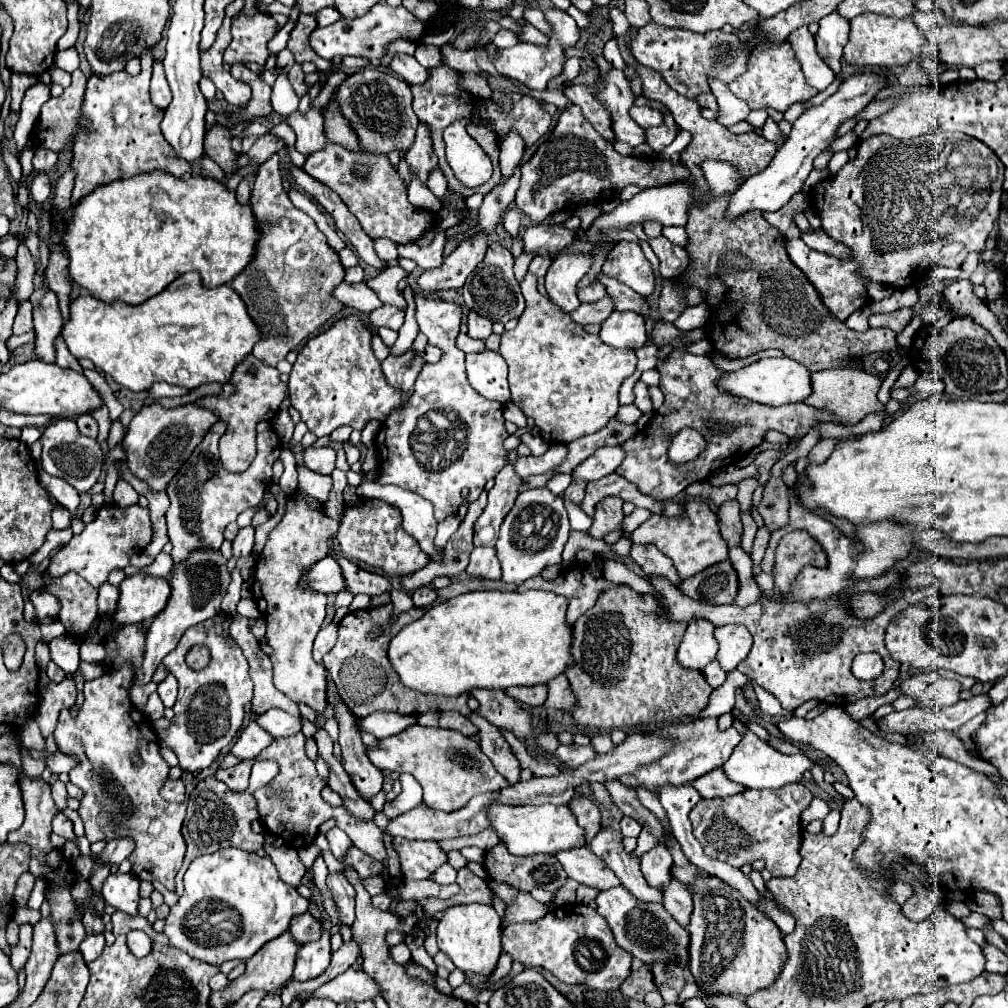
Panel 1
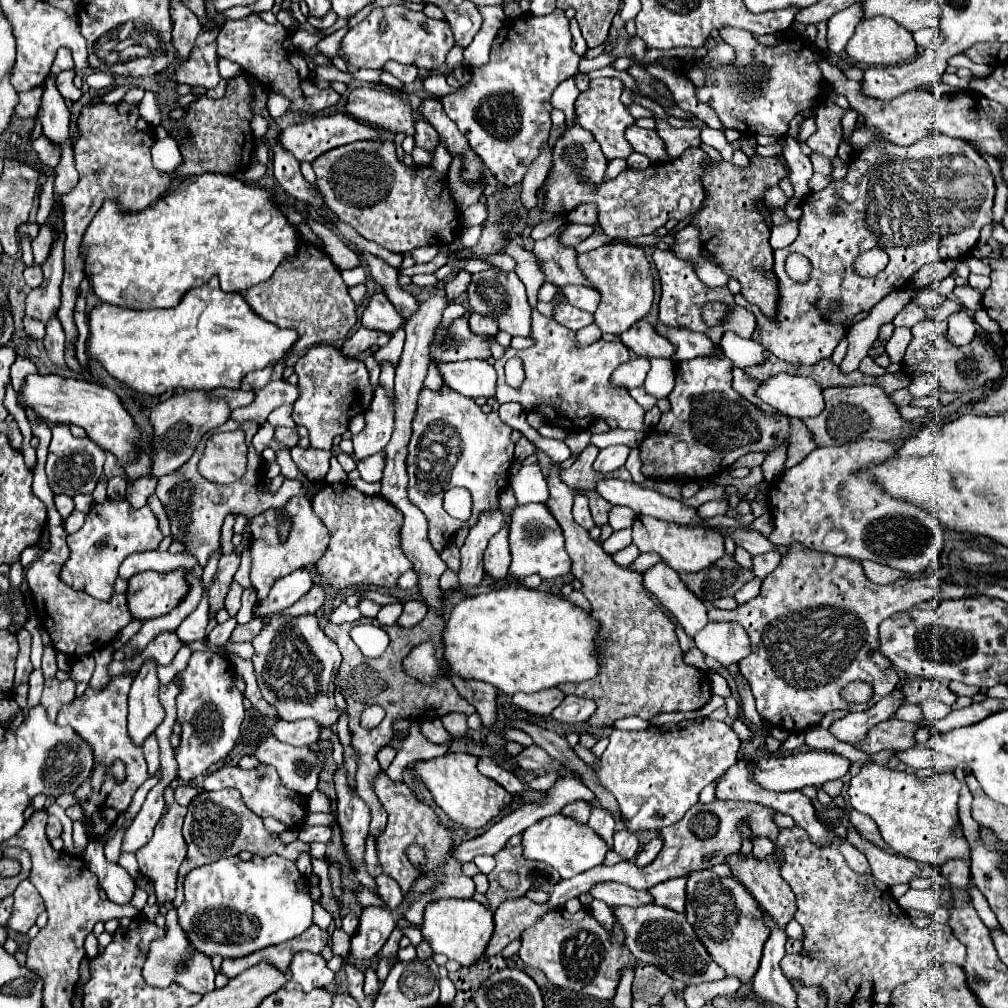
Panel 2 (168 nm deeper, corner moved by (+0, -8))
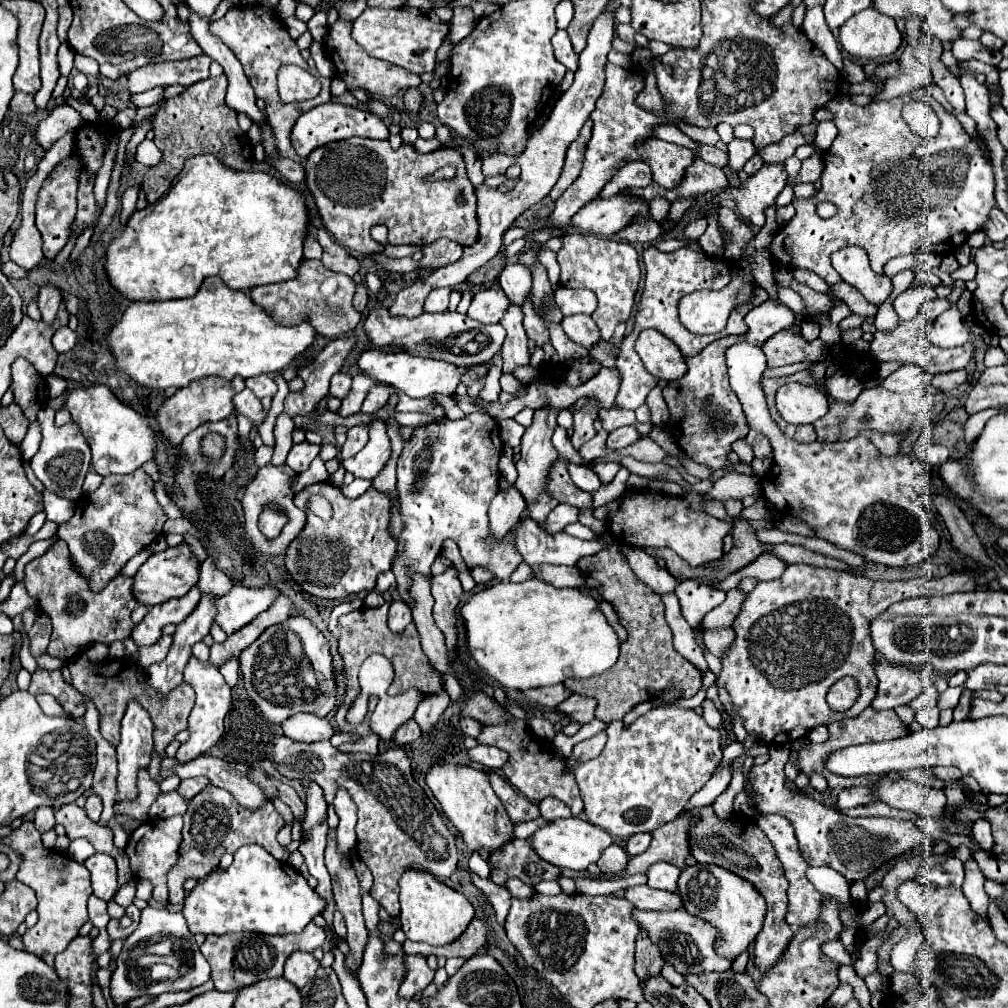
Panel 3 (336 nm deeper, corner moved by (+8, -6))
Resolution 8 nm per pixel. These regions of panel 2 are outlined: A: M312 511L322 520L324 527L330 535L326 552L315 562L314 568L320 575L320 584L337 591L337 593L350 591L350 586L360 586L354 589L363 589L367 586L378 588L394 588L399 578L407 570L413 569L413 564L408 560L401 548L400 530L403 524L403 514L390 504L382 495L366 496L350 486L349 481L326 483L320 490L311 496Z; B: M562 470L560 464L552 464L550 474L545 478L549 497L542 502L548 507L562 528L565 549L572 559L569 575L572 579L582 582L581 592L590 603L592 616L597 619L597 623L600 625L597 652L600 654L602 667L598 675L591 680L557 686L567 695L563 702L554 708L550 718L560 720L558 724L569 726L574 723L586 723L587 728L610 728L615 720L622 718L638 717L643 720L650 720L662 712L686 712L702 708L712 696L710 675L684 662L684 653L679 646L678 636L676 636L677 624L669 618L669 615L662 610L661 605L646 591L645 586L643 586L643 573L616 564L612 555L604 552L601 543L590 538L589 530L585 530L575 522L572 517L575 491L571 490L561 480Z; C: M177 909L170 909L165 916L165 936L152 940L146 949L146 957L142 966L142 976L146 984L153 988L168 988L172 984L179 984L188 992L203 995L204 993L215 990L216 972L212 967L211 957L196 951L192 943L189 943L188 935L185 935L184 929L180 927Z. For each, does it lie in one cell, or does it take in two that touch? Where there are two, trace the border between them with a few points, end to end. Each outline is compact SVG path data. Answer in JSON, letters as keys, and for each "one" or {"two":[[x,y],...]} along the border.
{"A":"one","B":{"two":[[567,695],[575,694],[588,697],[595,703],[595,710],[586,723]]},"C":"one"}

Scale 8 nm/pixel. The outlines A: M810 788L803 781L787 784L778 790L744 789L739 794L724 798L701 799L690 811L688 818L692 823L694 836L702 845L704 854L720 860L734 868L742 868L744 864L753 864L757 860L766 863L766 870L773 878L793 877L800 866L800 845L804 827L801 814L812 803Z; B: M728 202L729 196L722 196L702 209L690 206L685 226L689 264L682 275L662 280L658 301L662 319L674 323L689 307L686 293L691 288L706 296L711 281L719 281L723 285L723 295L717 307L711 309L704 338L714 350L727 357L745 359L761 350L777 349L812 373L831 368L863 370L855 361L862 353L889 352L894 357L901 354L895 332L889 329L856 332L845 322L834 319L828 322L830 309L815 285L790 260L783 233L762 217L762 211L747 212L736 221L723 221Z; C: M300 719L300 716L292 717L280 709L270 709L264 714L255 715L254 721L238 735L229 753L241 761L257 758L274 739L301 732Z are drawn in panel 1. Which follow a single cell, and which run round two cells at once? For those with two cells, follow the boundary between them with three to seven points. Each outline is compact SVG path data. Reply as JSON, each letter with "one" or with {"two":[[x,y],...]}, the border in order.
{"A":"one","B":"one","C":{"two":[[254,721],[265,730],[275,738]]}}

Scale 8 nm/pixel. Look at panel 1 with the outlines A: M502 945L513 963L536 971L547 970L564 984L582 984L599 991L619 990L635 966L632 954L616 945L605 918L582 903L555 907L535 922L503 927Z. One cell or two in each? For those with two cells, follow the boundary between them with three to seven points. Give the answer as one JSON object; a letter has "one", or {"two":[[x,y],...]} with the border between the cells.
{"A":"one"}

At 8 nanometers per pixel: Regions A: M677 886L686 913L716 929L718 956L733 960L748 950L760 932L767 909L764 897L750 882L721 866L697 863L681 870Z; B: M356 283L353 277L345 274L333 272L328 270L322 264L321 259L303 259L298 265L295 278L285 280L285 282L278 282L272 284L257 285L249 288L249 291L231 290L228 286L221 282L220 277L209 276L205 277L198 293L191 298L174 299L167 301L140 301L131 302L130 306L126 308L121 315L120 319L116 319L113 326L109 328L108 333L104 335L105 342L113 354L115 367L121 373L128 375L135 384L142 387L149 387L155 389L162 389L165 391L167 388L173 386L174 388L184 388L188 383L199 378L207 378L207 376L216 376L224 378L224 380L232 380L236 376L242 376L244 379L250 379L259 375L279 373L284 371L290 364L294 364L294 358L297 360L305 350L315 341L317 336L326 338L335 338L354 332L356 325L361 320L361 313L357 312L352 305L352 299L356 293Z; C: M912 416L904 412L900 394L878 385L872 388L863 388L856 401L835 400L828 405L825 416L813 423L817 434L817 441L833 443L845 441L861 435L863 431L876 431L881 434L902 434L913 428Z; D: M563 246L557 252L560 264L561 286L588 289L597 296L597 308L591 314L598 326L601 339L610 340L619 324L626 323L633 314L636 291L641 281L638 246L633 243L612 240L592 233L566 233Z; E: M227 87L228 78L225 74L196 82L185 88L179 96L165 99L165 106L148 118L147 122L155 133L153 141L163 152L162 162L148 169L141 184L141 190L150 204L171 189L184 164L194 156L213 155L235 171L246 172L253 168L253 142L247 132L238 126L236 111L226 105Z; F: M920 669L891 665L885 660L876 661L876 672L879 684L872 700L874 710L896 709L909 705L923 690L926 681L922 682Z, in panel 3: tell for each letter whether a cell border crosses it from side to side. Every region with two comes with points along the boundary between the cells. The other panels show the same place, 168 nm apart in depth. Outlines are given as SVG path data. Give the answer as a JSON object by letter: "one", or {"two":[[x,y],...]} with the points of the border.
{"A":"one","B":{"two":[[248,292],[249,298],[281,325],[289,326],[307,321],[317,335]]},"C":"one","D":"one","E":"one","F":"one"}

